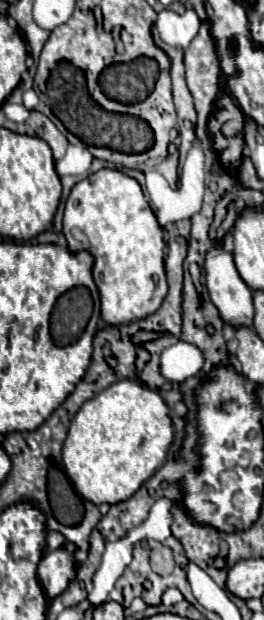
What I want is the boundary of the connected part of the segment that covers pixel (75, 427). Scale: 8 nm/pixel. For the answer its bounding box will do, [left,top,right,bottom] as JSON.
[62,379,172,503]

